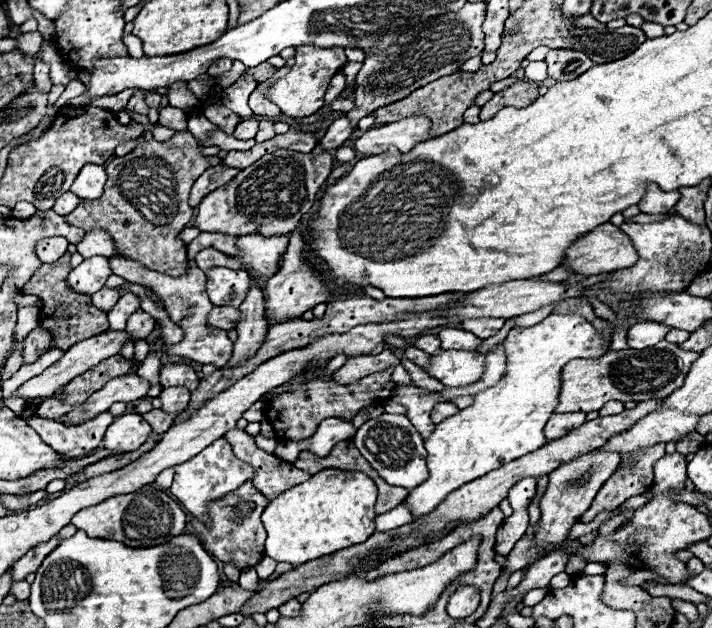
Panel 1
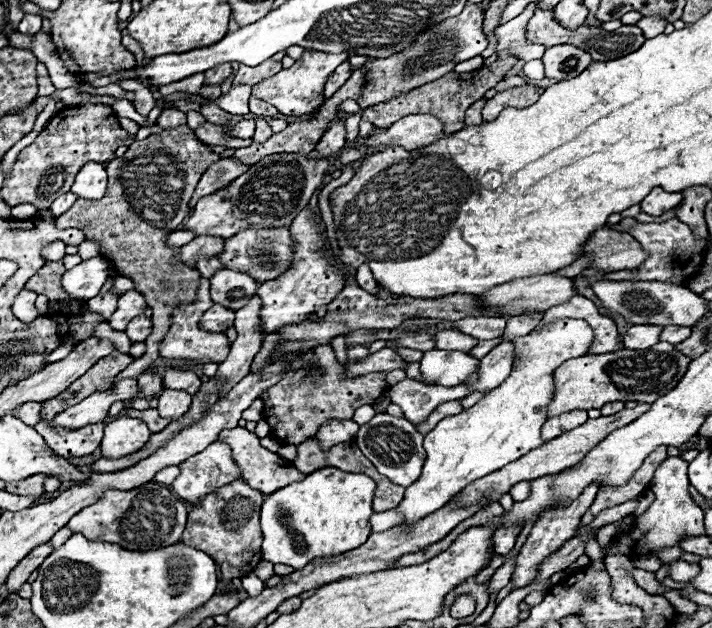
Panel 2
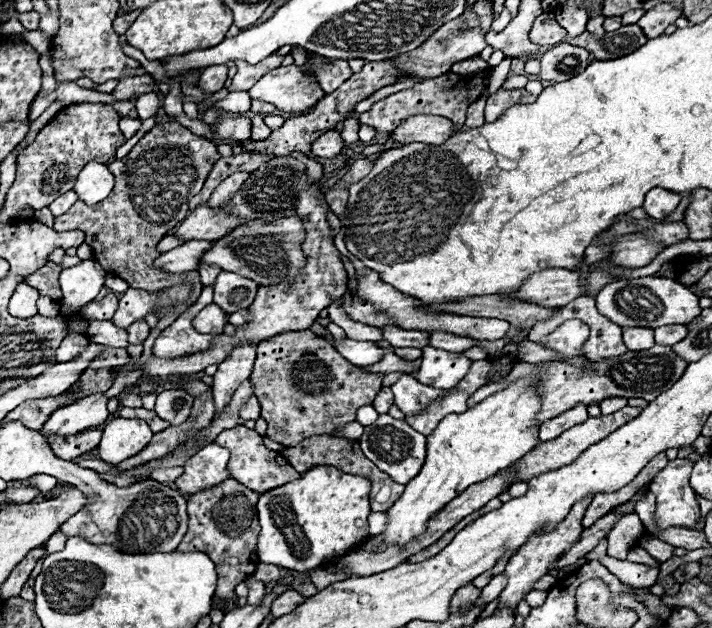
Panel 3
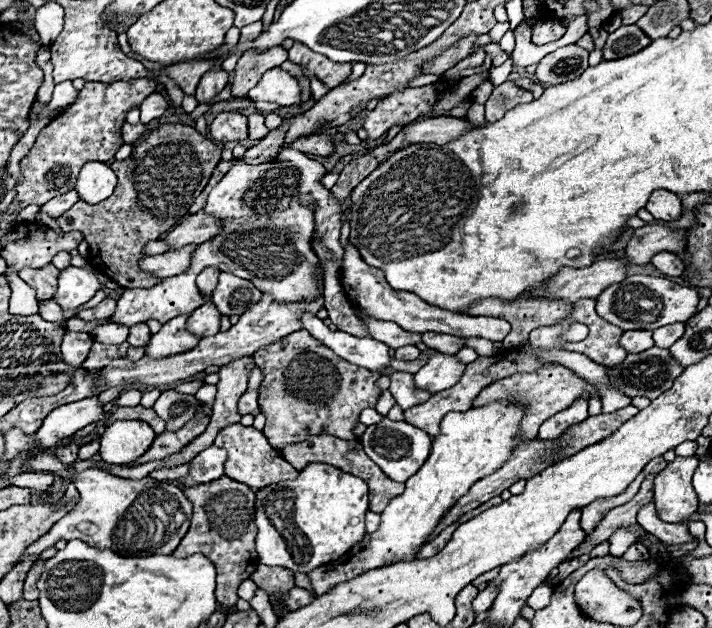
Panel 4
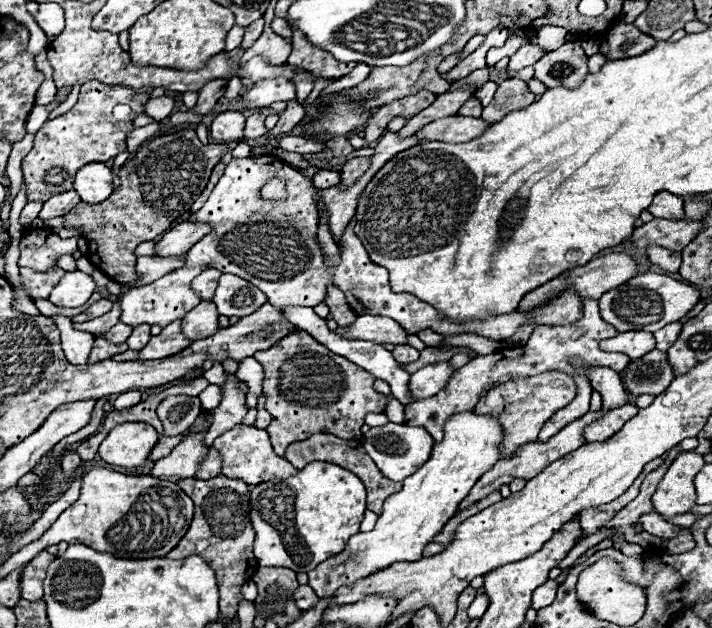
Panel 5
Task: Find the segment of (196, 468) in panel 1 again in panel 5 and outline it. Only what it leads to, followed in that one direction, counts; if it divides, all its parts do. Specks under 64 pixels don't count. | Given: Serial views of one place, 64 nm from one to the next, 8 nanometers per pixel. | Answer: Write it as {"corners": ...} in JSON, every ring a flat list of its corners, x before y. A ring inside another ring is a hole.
{"corners":[[210,448,208,450,208,456,202,460,202,464,198,466,198,470,196,470,196,478,200,480,208,480,208,478,212,478,212,476,218,476,220,474,220,468,222,468,222,464,220,464,220,452,214,452,214,448]]}

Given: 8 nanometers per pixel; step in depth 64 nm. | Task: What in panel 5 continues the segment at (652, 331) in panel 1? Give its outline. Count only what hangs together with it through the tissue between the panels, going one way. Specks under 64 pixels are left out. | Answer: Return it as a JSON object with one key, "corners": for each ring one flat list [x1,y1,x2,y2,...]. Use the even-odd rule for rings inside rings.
{"corners":[[632,330,632,332,620,332,618,336,600,342,600,348,606,352,622,352,628,354,630,358,640,358,656,348,656,340,652,332]]}

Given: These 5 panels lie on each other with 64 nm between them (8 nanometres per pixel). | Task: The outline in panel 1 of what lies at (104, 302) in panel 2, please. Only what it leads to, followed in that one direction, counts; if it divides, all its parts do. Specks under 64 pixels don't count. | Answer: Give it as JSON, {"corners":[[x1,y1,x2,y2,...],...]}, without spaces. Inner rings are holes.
{"corners":[[104,286,100,292,96,292,96,296,92,296,92,302,94,302,96,308,108,312,108,310,116,304,116,300,118,300,120,296,122,296,122,294,120,294,120,288,106,288,106,286]]}

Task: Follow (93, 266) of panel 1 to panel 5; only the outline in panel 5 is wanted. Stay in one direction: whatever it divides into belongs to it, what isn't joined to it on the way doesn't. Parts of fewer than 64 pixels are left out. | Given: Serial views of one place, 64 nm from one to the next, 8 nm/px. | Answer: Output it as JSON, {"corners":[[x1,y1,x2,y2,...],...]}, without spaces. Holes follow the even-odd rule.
{"corners":[[80,270,66,272,58,286,50,294,50,302,60,308,78,308,88,302,88,298,94,294,96,282,90,274,84,274]]}

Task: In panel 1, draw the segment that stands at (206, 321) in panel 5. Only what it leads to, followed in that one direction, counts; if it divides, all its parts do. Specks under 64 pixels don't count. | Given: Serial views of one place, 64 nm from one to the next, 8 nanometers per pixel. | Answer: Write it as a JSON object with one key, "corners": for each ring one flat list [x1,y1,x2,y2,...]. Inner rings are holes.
{"corners":[[214,306,214,310,208,316,208,324,216,326,216,328,236,328,236,324,240,322,240,308,232,308,232,306]]}

